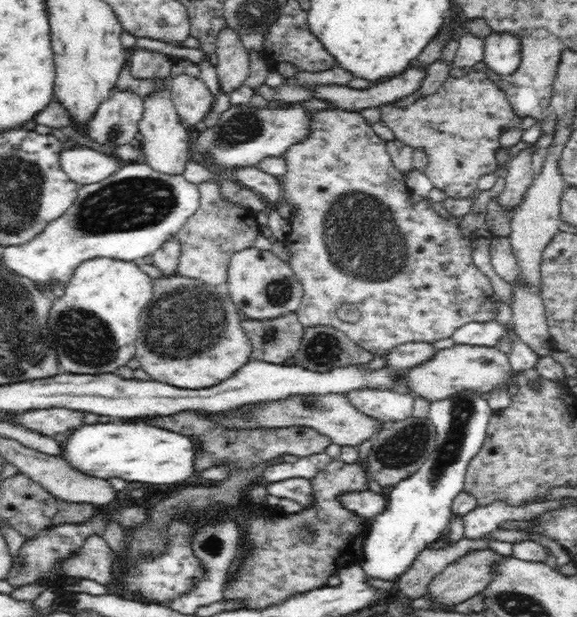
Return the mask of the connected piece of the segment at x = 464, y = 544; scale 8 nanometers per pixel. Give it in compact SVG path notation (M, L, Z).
M464 537L448 546L441 547L441 550L423 550L411 563L409 570L399 576L397 580L399 594L412 601L421 598L431 579L447 565L455 563L472 551L487 551L490 543L494 541L497 541L494 537L477 539Z

